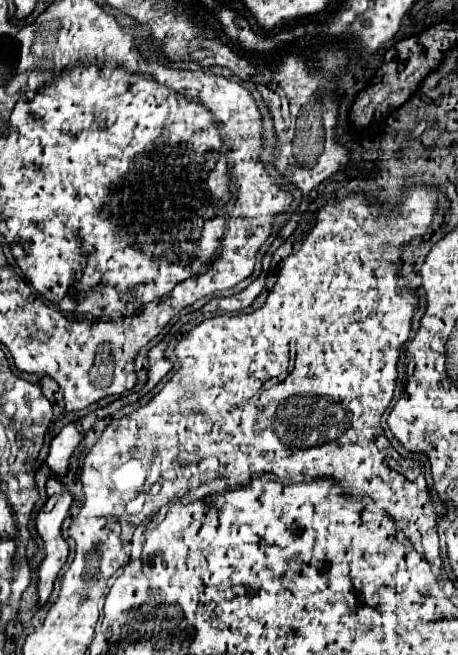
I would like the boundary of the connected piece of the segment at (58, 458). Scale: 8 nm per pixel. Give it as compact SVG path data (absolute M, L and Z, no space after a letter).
M68 424L52 440L46 464L56 476L64 476L70 470L70 458L72 458L74 450L78 448L78 444L82 442L82 438L84 436L78 432L76 424Z

